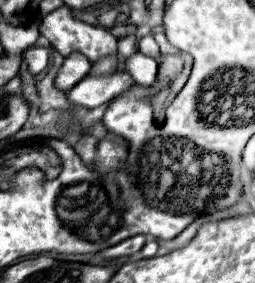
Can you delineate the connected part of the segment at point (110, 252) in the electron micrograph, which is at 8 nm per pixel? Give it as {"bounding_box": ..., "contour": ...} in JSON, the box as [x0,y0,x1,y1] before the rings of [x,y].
{"bounding_box":[98,234,146,260],"contour":[[[140,234],[140,236],[122,240],[120,244],[114,244],[114,246],[110,246],[110,248],[98,252],[98,256],[104,258],[104,260],[110,260],[110,258],[122,258],[122,256],[132,256],[132,254],[136,254],[136,252],[144,246],[144,242],[146,242],[146,236]]]}

